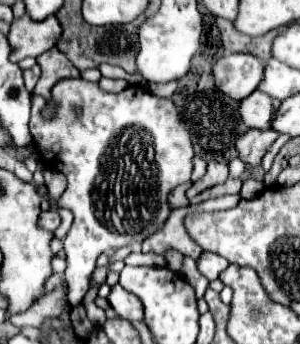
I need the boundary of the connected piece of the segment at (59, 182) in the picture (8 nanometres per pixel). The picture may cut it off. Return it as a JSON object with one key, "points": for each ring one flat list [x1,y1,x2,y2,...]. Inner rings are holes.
{"points":[[46,169,44,171,44,179,46,179,46,187,48,187,48,195,50,199,58,199,62,195,62,191,66,189,66,177,60,171,54,169]]}

